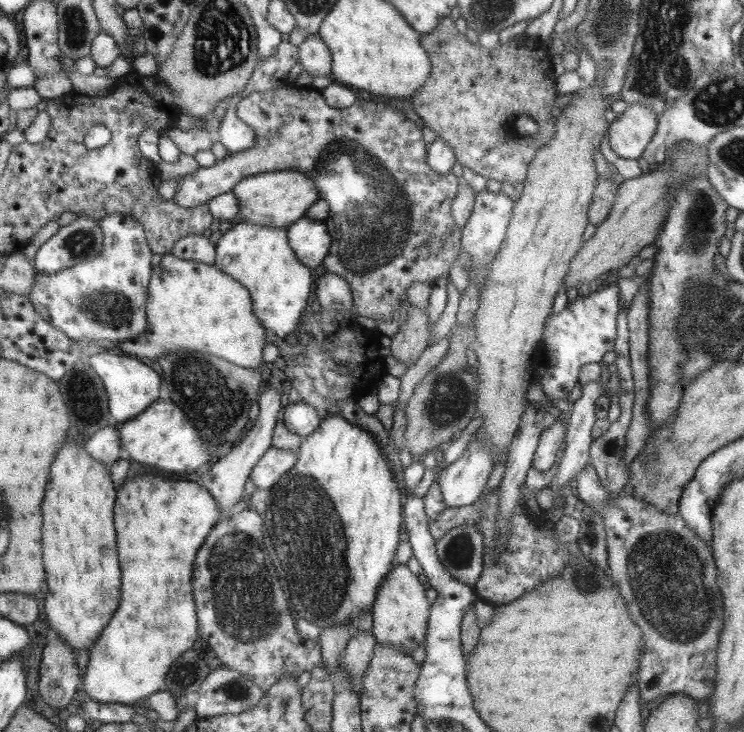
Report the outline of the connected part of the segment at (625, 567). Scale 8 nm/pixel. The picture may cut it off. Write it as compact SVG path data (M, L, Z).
M589 464L577 474L575 480L578 498L602 518L611 574L617 578L617 586L621 586L621 594L625 594L625 602L629 602L629 610L633 610L637 626L645 630L645 652L641 654L641 670L637 671L635 684L639 688L641 706L649 704L657 696L678 692L694 700L709 700L716 688L716 652L724 608L721 592L715 584L717 574L711 546L699 540L679 513L665 514L627 491L610 495Z

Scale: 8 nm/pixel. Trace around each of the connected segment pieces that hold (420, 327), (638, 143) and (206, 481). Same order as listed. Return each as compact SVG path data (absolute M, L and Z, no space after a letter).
M411 305L407 307L397 333L390 338L391 356L405 367L414 365L429 346L428 327L426 310Z
M628 104L608 125L610 149L619 157L637 160L656 133L659 118L648 106Z
M266 384L262 389L261 398L257 400L259 414L251 424L250 429L246 431L245 438L242 438L237 446L231 448L223 458L213 464L207 474L201 474L203 476L201 486L205 487L216 500L217 506L220 507L221 518L229 518L229 510L245 496L243 494L243 485L249 479L249 474L255 467L256 462L271 447L273 429L277 422L277 412L281 410L281 395L279 387L274 386L273 388L273 386Z

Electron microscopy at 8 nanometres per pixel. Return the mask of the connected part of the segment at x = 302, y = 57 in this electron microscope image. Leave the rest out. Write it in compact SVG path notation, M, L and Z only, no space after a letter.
M308 35L299 45L298 62L302 70L315 78L331 72L332 58L327 45L317 35Z

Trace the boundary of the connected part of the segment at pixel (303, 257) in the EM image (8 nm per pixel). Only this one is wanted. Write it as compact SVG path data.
M305 216L285 229L291 249L305 266L314 269L322 264L323 258L328 254L329 245L332 244L332 237L327 233L323 221Z

